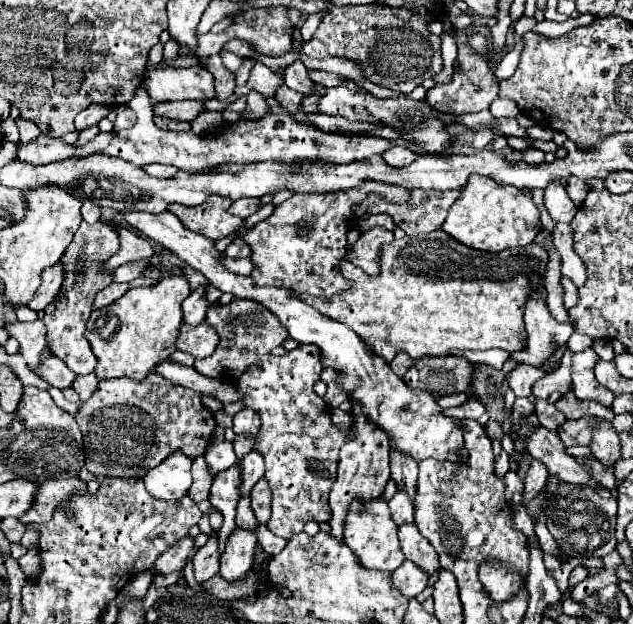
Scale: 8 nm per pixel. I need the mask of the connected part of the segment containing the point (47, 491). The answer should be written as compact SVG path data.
M78 478L70 480L46 480L38 486L38 494L34 498L34 506L18 518L22 524L44 524L50 520L54 510L72 494L84 492L86 484Z

